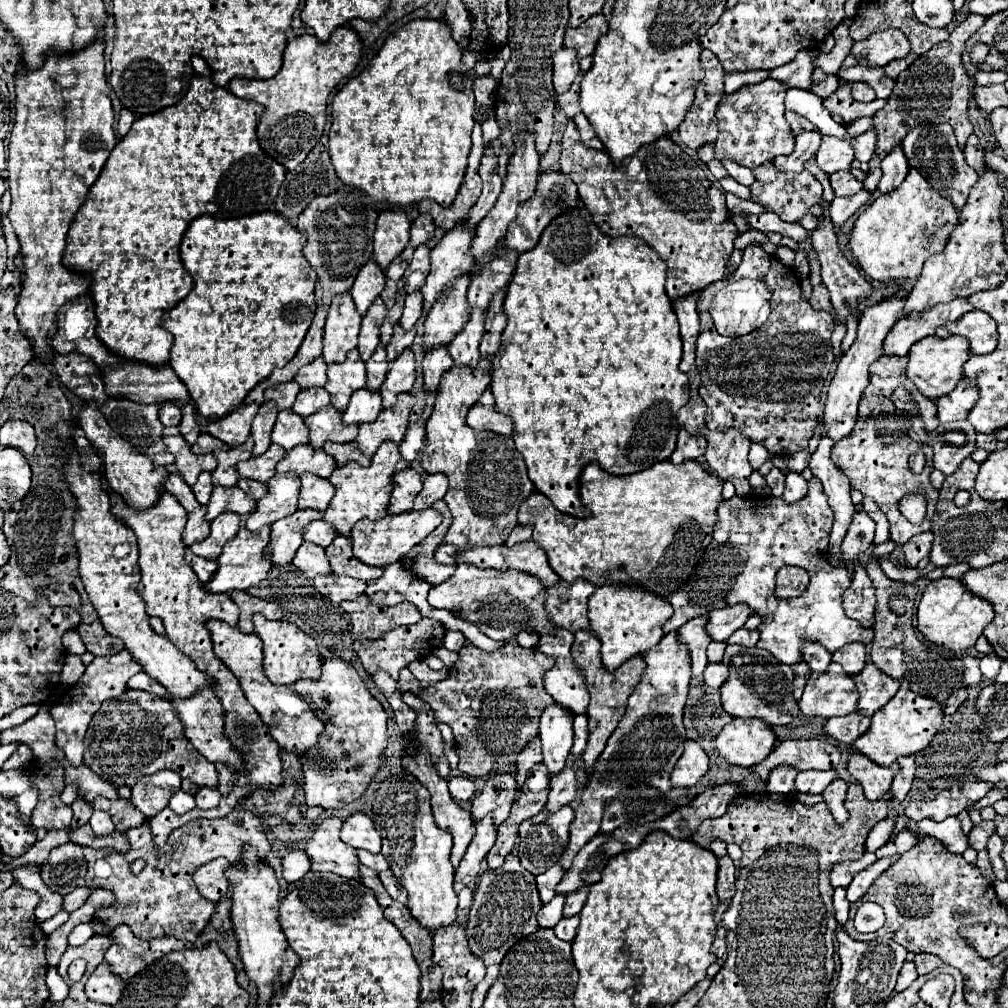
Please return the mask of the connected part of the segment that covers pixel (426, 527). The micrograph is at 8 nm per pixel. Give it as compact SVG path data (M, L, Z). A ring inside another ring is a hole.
M427 508L423 512L403 512L403 514L387 514L381 520L359 520L351 530L351 544L353 554L369 566L385 568L393 562L399 562L415 544L419 544L425 536L429 536L437 526L441 524L441 514L433 508Z

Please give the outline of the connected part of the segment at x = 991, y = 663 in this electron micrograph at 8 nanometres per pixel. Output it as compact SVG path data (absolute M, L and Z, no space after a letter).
M991 652L991 654L987 654L987 656L981 658L981 672L983 672L983 676L989 678L991 682L997 678L999 668L1001 668L1001 658L999 658L995 652Z

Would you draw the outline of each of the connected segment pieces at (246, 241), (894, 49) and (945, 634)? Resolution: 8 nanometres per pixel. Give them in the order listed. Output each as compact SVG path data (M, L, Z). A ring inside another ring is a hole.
M259 212L253 216L245 216L245 218L235 218L235 220L217 220L209 214L199 216L197 220L193 220L181 240L181 260L187 268L187 272L193 276L195 286L193 290L187 294L185 300L181 300L173 310L169 310L163 316L163 328L169 330L173 334L173 348L171 348L171 358L169 364L171 368L177 372L179 380L187 386L189 396L193 398L199 414L211 422L217 422L221 418L225 418L227 414L231 414L233 410L239 408L239 404L245 400L245 396L249 394L249 390L253 390L259 382L263 382L265 378L269 378L269 374L275 368L285 366L299 350L311 322L315 316L315 296L313 296L313 288L315 288L315 278L317 274L313 272L313 268L309 266L309 262L305 260L305 256L301 254L301 248L305 244L305 234L301 234L297 228L293 228L285 216L281 216L279 212Z
M889 28L883 32L873 32L861 42L853 42L851 56L857 56L871 66L885 66L895 58L905 58L911 52L909 40L901 30Z
M939 578L927 584L921 602L917 606L917 628L933 644L947 648L949 652L961 656L975 646L977 638L983 634L983 628L993 620L995 612L989 602L979 596L969 594L959 580Z

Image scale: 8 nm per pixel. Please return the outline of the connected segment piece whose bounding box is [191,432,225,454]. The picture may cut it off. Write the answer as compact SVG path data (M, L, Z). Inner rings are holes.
M201 432L201 436L199 436L199 440L191 446L191 452L193 454L209 454L209 452L213 452L213 450L217 450L217 448L223 448L225 444L221 444L219 440L215 440L213 436L209 436L207 432Z

